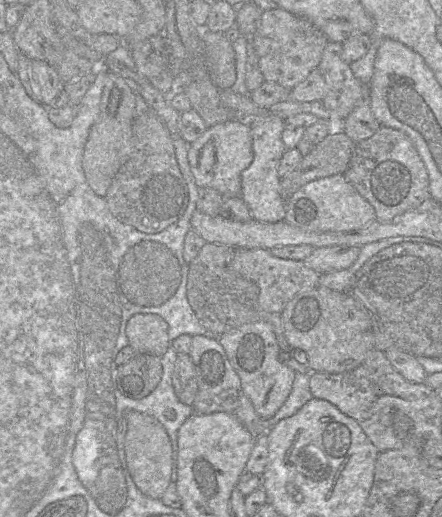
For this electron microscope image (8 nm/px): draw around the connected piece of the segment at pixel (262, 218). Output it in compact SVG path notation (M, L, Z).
M265 112L257 118L238 121L248 122L253 150L253 161L241 175L240 198L249 208L253 220L265 223L284 221L286 201L280 194L281 179L278 176L278 166L282 156L288 150L282 141L282 133L286 127L285 119L271 112Z

